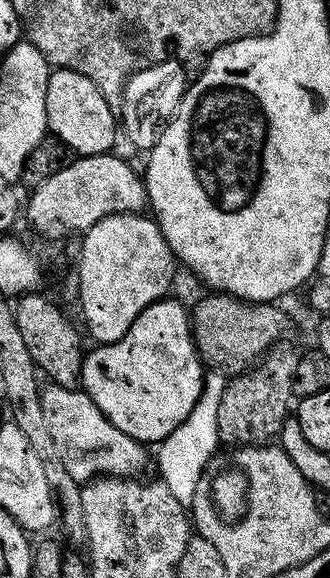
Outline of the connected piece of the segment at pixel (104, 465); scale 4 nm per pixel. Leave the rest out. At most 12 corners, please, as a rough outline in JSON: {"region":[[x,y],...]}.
{"region":[[45,385],[42,411],[75,481],[133,477],[146,448],[88,390]]}

